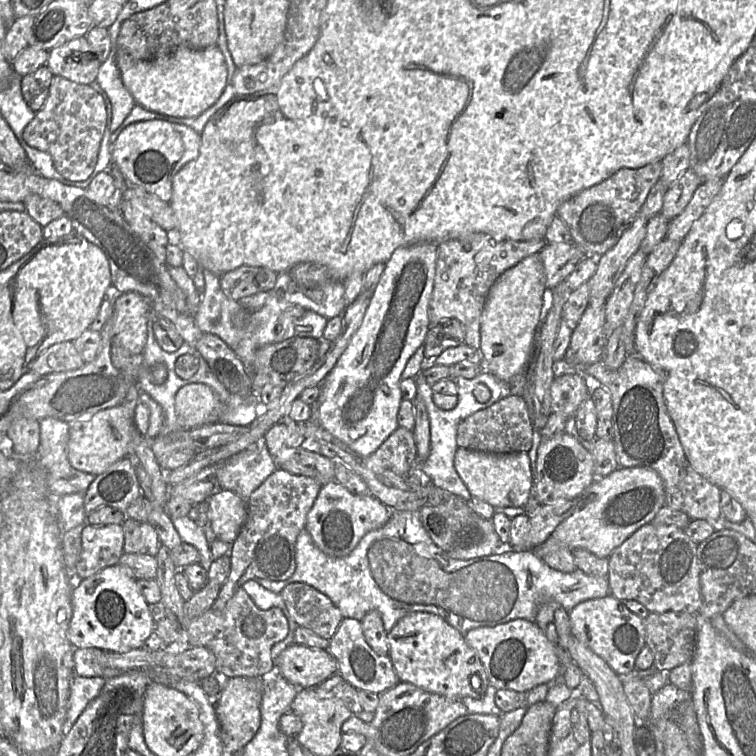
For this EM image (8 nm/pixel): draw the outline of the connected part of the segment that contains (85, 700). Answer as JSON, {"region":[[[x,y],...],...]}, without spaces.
{"region":[[[73,676],[62,726],[62,737],[71,730],[77,718],[89,702],[99,694],[106,681],[107,679],[102,676]]]}

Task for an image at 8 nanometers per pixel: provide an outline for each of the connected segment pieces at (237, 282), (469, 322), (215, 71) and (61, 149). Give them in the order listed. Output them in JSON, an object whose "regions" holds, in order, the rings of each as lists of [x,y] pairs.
{"regions":[[[[240,266],[220,276],[222,290],[233,300],[260,292],[267,292],[275,287],[279,273],[265,267]]],[[[470,233],[439,244],[434,288],[428,310],[430,323],[435,324],[446,318],[457,319],[465,330],[464,343],[478,350],[481,314],[489,289],[503,272],[538,253],[546,244],[545,238],[529,241],[498,240],[484,233]]],[[[217,45],[204,49],[178,48],[169,56],[138,60],[121,71],[122,82],[136,104],[177,118],[196,117],[210,108],[223,93],[227,76],[227,65]]],[[[54,75],[43,107],[24,130],[25,141],[51,154],[55,169],[68,180],[86,180],[93,172],[105,130],[107,111],[103,97],[91,86]]]]}

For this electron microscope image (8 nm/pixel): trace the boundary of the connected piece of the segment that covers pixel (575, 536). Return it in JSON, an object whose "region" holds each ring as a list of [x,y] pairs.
{"region":[[[644,467],[618,468],[607,476],[597,478],[576,497],[575,511],[557,526],[550,537],[564,543],[572,551],[584,549],[599,558],[608,558],[614,549],[619,547],[633,533],[642,526],[651,523],[658,511],[665,505],[664,483],[657,472]]]}

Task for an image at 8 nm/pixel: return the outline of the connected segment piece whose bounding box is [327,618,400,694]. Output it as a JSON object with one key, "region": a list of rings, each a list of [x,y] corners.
{"region":[[[343,618],[329,639],[327,651],[337,662],[337,673],[357,690],[381,694],[400,682],[389,656],[377,654],[366,642],[358,619]]]}

